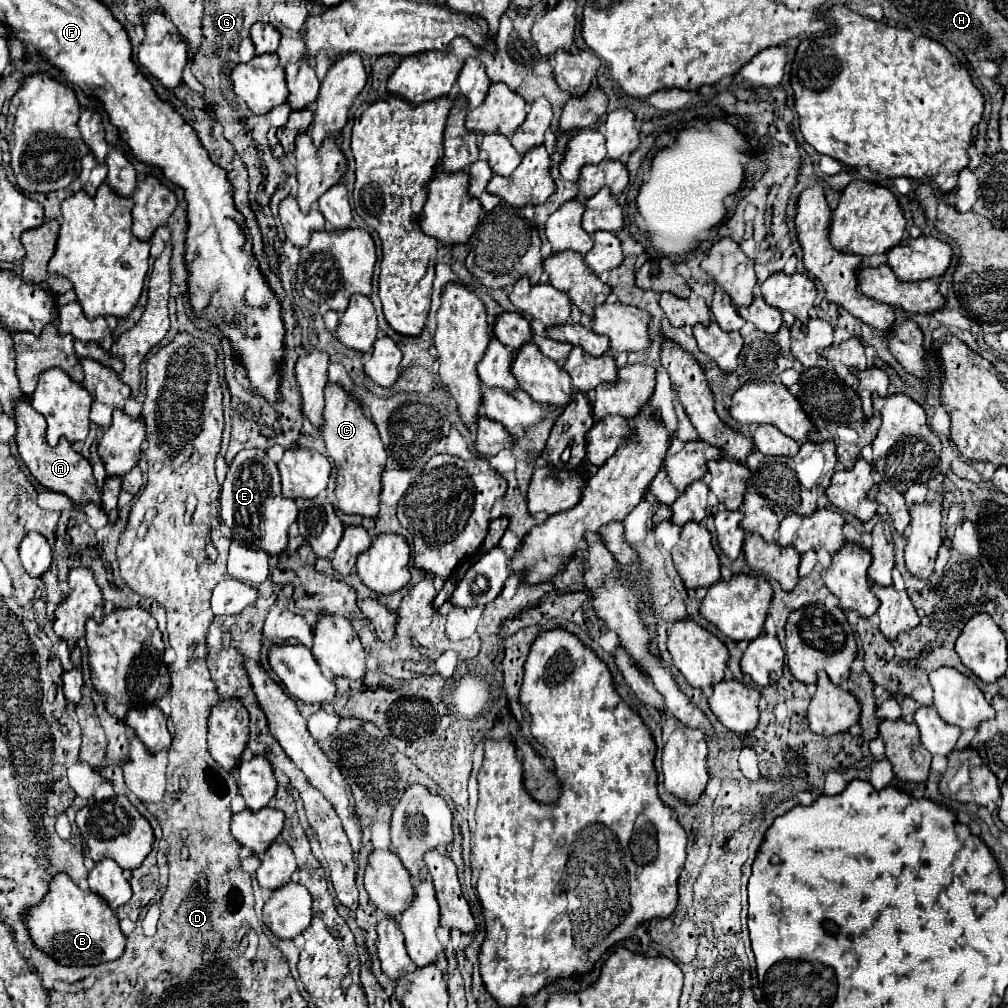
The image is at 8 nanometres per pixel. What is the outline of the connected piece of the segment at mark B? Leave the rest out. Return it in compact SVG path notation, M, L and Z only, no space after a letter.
M69 876L53 878L49 896L27 916L29 934L37 948L65 966L95 966L117 960L125 950L125 936L119 930L115 912L93 892L83 892Z

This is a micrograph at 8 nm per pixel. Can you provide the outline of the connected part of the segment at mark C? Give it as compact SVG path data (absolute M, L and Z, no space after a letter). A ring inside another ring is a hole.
M331 382L325 388L323 418L325 418L325 424L321 428L321 436L325 438L329 458L337 466L337 480L335 480L337 508L343 514L377 518L379 516L381 474L385 470L387 454L383 450L375 424L363 414L363 410L351 400L351 396L343 388Z

